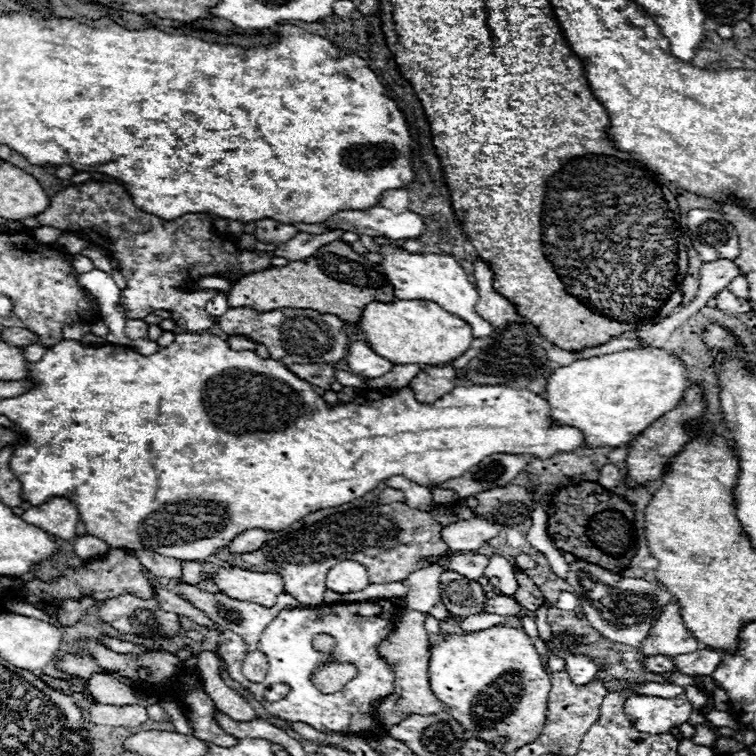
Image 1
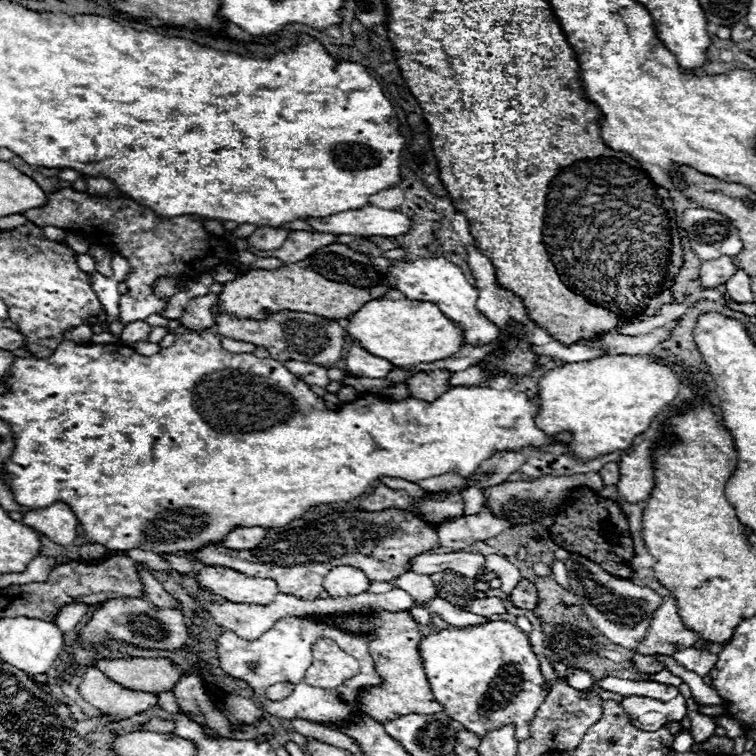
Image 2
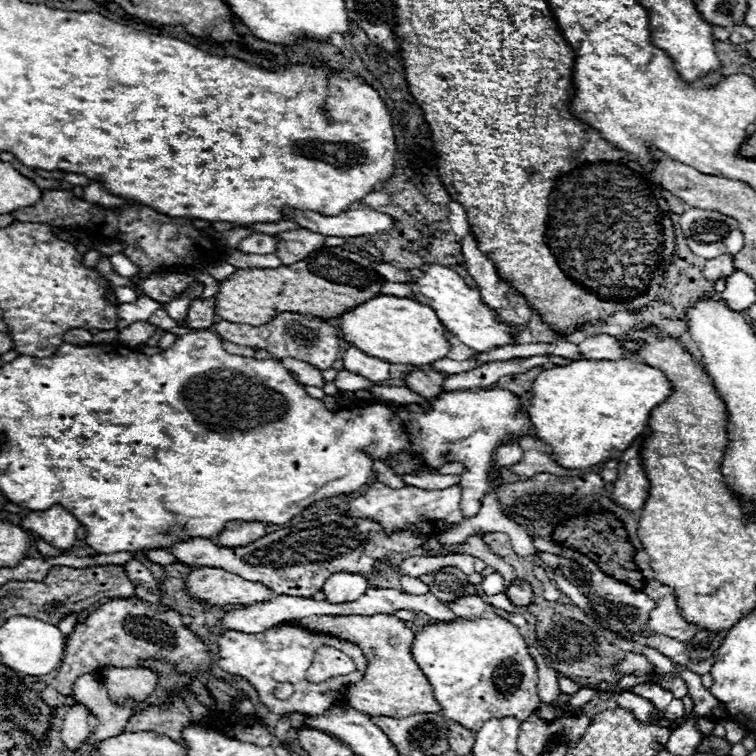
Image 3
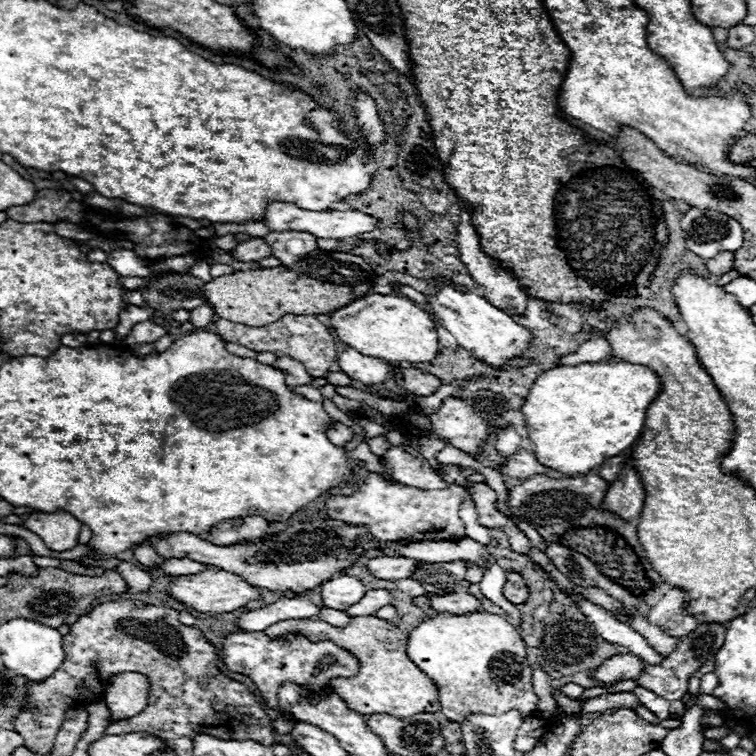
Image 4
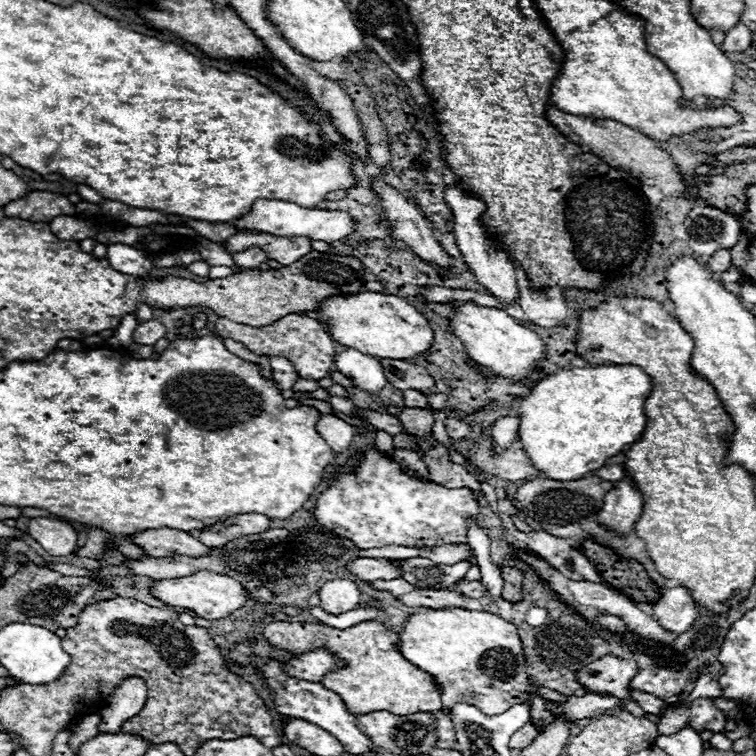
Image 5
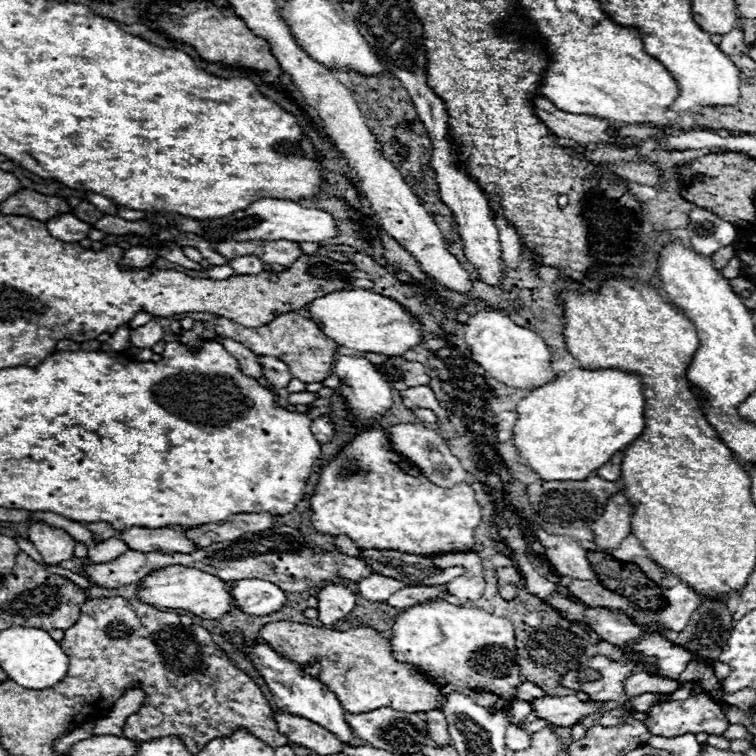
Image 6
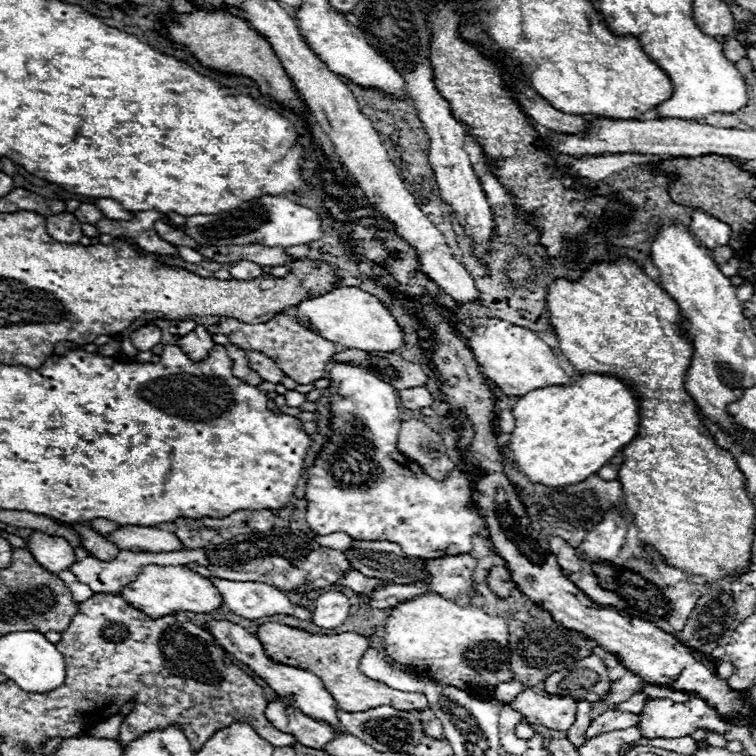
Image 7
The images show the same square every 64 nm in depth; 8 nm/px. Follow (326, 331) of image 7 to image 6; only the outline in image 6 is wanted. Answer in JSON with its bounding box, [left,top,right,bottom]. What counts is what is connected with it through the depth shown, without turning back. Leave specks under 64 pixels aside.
[306,288,422,356]

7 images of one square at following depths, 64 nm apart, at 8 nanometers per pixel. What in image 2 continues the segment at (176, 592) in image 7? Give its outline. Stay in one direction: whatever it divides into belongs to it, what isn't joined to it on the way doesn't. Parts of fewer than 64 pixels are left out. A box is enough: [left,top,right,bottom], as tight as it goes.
[196,566,278,604]

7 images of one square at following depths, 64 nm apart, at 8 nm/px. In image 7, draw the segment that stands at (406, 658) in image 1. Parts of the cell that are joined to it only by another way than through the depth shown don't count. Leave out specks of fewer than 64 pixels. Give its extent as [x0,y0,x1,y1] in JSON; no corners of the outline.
[256,622,428,712]

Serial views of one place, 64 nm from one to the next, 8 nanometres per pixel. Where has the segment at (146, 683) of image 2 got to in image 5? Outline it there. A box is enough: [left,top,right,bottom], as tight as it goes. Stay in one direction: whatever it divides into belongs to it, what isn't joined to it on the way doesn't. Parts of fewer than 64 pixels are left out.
[98,678,146,734]

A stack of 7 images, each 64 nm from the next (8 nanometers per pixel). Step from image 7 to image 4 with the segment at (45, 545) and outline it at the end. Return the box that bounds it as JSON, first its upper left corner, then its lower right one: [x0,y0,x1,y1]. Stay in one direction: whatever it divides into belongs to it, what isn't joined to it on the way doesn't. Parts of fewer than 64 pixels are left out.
[24,512,80,552]

